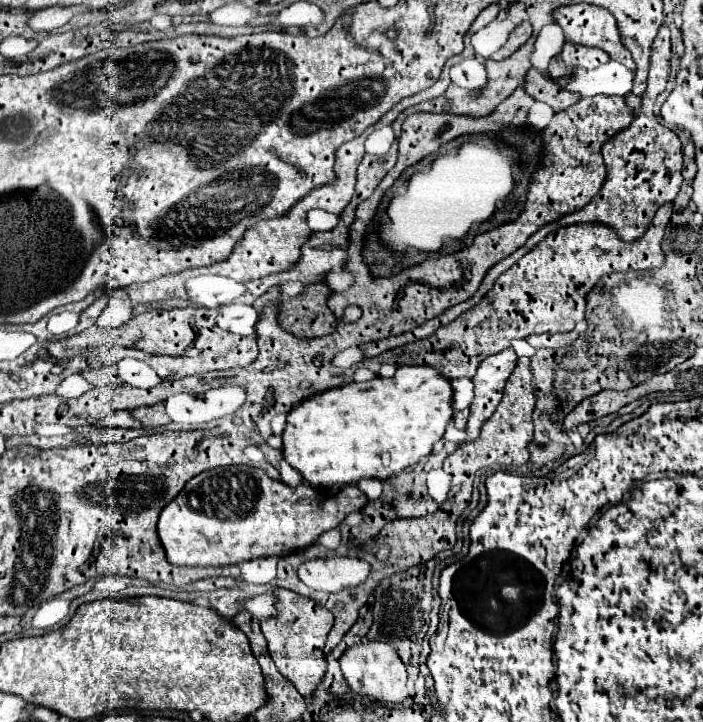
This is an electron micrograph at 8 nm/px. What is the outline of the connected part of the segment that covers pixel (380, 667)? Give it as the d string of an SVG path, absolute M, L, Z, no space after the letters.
M365 641L361 645L349 647L341 655L339 663L341 663L341 673L347 681L347 685L357 695L377 699L377 701L389 701L389 703L401 703L409 697L405 665L399 659L397 651L387 643L369 643L369 641Z

